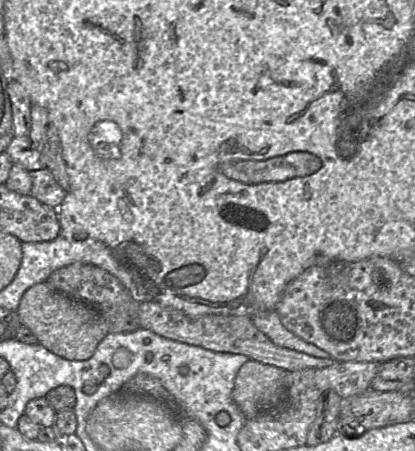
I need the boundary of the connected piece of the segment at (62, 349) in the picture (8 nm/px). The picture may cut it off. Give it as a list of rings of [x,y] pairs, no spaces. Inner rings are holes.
[[[46,281],[31,286],[23,294],[16,310],[20,323],[31,330],[38,343],[67,360],[89,359],[109,333],[100,313],[88,304],[63,294]]]

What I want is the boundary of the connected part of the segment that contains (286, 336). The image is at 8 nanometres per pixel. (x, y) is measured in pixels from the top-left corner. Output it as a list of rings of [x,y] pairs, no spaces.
[[[276,310],[257,313],[252,317],[255,326],[266,334],[275,344],[297,350],[318,358],[330,358],[330,354],[316,345],[309,343],[290,330],[282,323]]]

